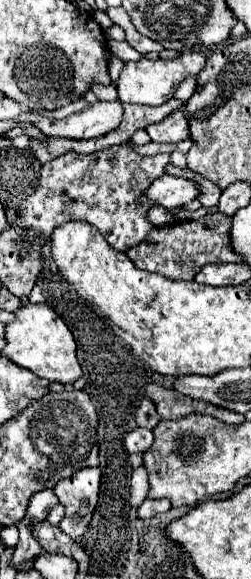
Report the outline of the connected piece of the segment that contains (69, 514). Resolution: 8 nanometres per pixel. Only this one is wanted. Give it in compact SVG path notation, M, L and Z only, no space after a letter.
M82 468L72 478L64 478L54 486L54 494L66 508L66 516L60 522L60 530L74 542L82 538L92 520L92 512L98 504L100 492L100 468Z

